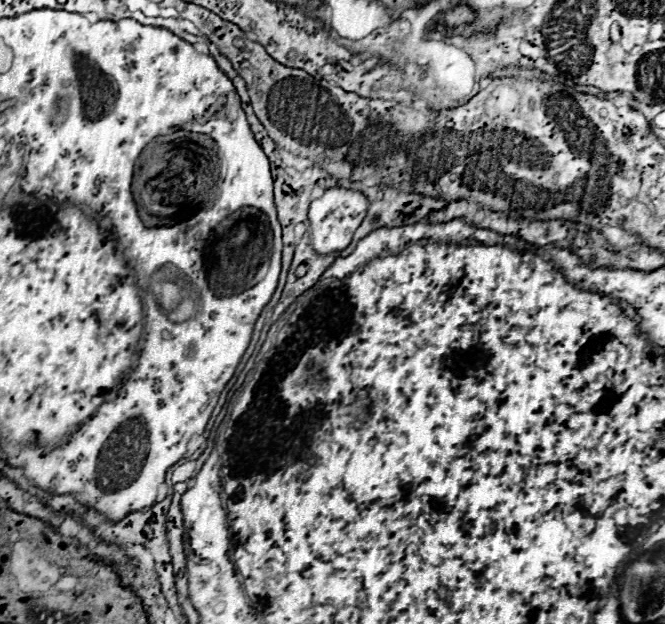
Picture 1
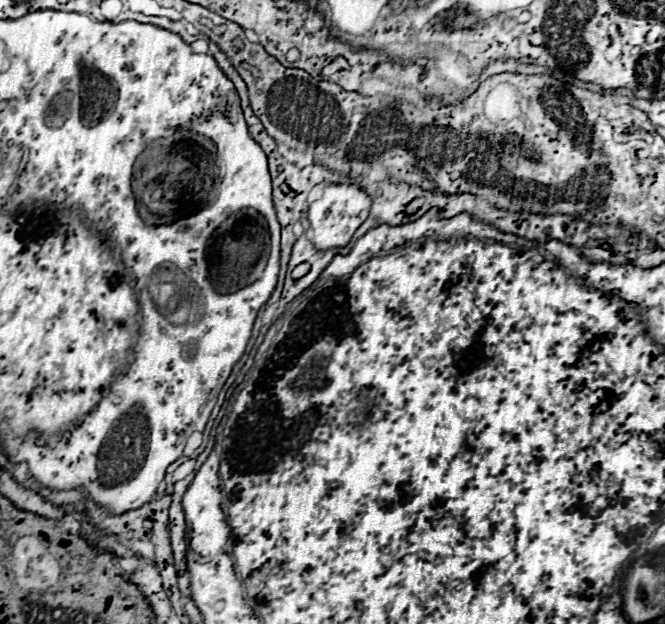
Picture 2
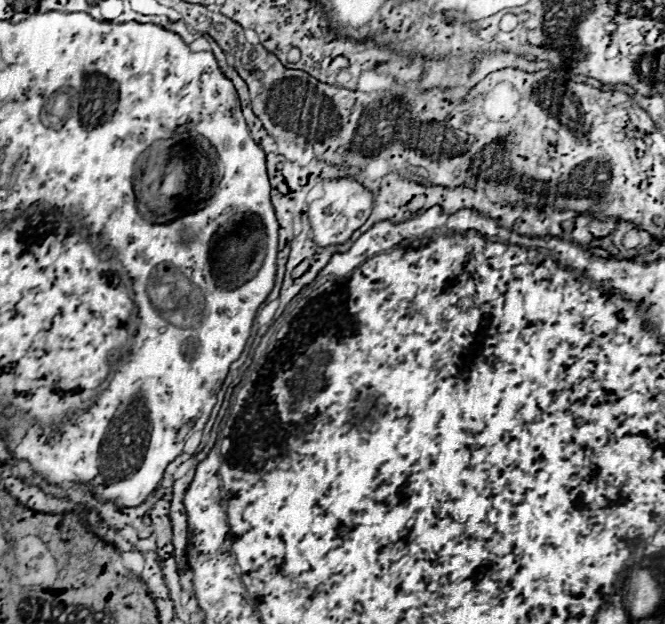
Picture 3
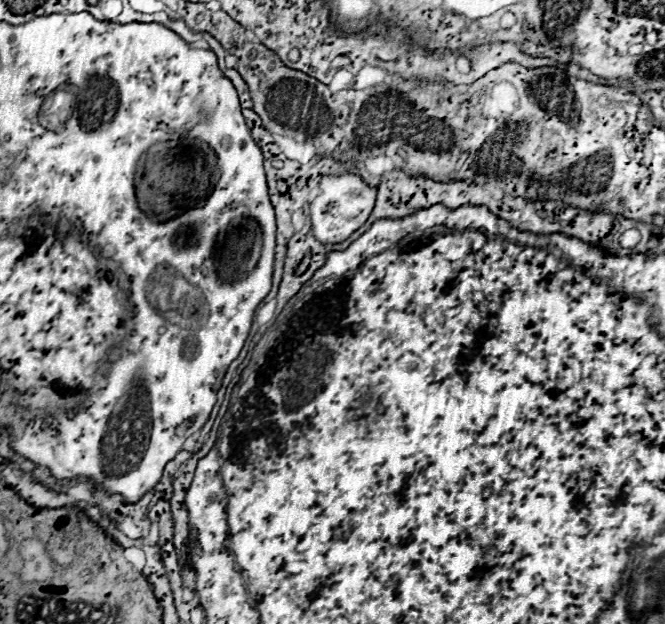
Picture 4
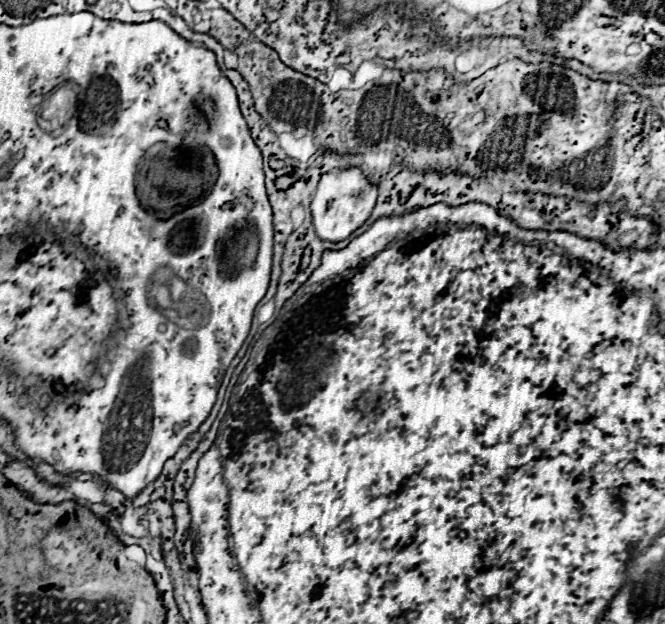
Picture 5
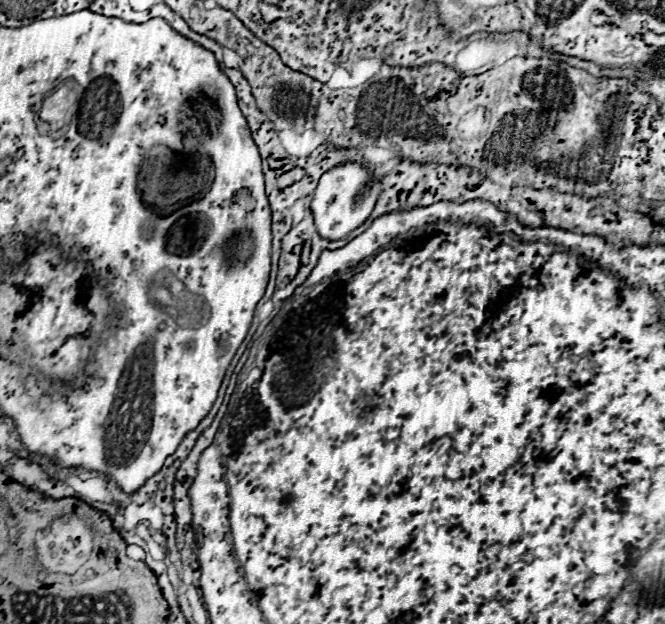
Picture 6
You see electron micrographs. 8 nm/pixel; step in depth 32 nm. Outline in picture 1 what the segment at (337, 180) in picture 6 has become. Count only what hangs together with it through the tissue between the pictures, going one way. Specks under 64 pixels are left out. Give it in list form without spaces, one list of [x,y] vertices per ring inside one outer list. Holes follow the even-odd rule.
[[[346,188],[326,190],[326,194],[320,200],[314,200],[310,204],[310,212],[308,212],[312,246],[316,248],[316,252],[320,252],[322,256],[342,252],[350,244],[352,234],[362,224],[366,212],[368,212],[368,200],[364,194],[354,192],[354,190],[346,190]]]

